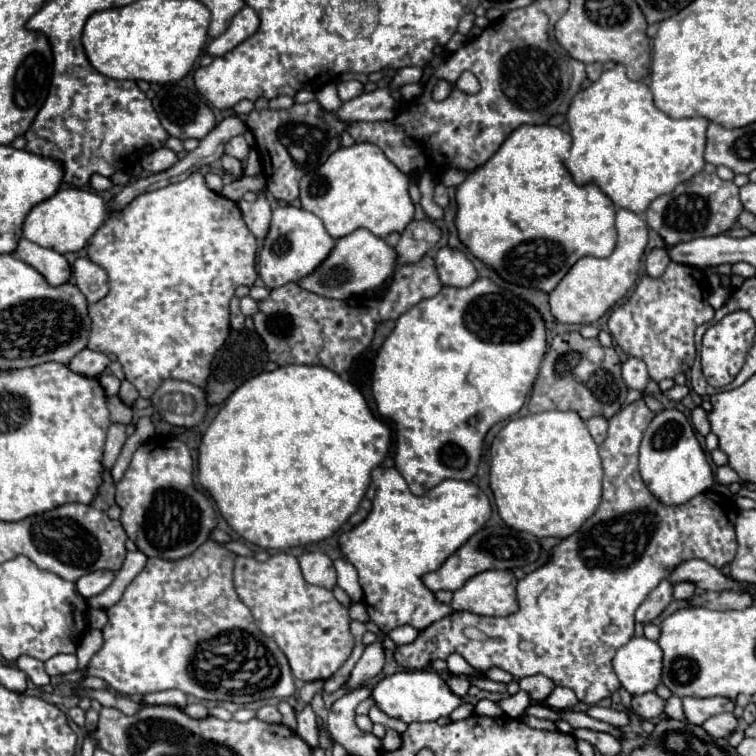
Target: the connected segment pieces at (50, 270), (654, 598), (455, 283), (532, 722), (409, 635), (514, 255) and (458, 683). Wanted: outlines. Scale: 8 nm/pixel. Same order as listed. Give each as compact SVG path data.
M21 238L15 256L19 260L23 260L25 264L33 266L51 286L61 286L65 282L69 282L71 276L71 266L65 260L63 254L51 250L51 248L43 248L35 242L29 242L25 238Z
M661 580L659 586L647 596L647 600L637 608L635 620L643 622L643 624L655 620L669 606L669 602L673 600L671 592L673 592L673 584L669 580Z
M441 248L435 256L435 264L437 264L437 272L443 286L467 288L477 280L475 266L461 250Z
M521 716L521 722L525 722L531 728L539 728L539 730L555 730L555 724L551 720L541 720L541 718L533 718L533 716Z
M399 626L395 630L389 632L389 638L395 642L395 644L409 644L411 640L415 640L415 636L419 634L419 630L411 628L411 626Z
M519 126L501 144L487 164L469 172L465 182L457 186L455 228L467 250L487 268L495 270L501 280L535 288L549 294L569 268L583 256L605 258L617 242L615 204L595 186L577 186L567 172L563 158L569 154L571 136L557 126Z
M451 676L451 678L447 678L445 682L447 682L447 686L451 688L451 692L457 694L459 698L463 698L463 696L467 694L469 686L471 686L467 680L461 680L461 678L457 678L457 676Z

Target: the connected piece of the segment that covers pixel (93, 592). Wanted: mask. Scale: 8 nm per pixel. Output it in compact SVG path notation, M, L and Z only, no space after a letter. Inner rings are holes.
M99 570L99 572L91 572L87 576L81 576L77 582L75 582L75 588L77 592L89 600L91 596L97 596L99 592L103 592L109 584L113 582L113 572L107 572L107 570Z

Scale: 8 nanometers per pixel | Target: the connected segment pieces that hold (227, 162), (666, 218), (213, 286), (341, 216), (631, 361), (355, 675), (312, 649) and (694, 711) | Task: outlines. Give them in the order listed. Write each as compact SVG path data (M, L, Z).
M223 156L221 162L223 162L223 170L225 170L227 174L231 174L231 176L235 176L235 178L241 178L241 176L243 176L243 164L241 164L237 158L233 158L233 156Z
M699 172L691 180L679 184L673 192L655 198L645 210L645 222L655 232L659 232L667 244L677 244L699 236L715 236L727 232L741 210L739 188L733 182L725 182L717 174Z
M193 172L187 180L183 182L175 182L169 184L165 188L153 190L153 192L145 192L141 196L137 196L127 208L123 208L121 212L113 212L107 222L95 232L95 236L91 238L89 244L89 260L99 264L107 276L109 276L109 294L99 300L97 304L89 306L89 318L91 318L91 336L89 336L89 348L103 352L103 354L115 354L125 378L139 390L139 394L143 398L151 398L153 392L159 388L159 384L167 378L179 378L179 380L187 380L195 386L203 388L203 380L207 380L209 376L209 366L211 360L215 356L215 352L223 346L223 340L227 338L229 332L229 300L233 298L233 292L237 286L245 284L245 286L253 286L257 280L257 272L255 272L255 252L257 252L257 244L255 244L255 236L251 234L251 230L247 228L247 224L243 222L243 216L237 208L235 202L219 196L217 192L209 190L203 174L201 172Z
M369 142L339 148L323 166L305 174L299 182L299 200L303 210L323 220L327 234L335 240L357 228L367 228L379 238L393 232L401 234L415 214L409 198L409 178L383 156L381 148Z
M627 358L623 364L623 380L629 388L635 388L639 392L645 390L647 382L649 382L649 374L647 374L647 366L643 360L639 358Z
M373 642L373 644L369 644L369 646L365 648L363 656L359 658L359 662L355 664L355 668L353 668L349 680L345 682L345 686L351 688L351 690L363 686L367 680L375 678L375 676L381 672L383 664L385 664L383 644L381 644L381 642Z
M279 552L265 562L257 562L255 558L247 558L247 556L235 556L233 576L235 576L235 590L241 598L241 602L251 610L259 630L265 636L273 638L277 642L277 646L285 652L295 678L299 678L303 682L327 680L349 658L355 642L349 632L351 618L347 614L347 608L337 602L337 598L333 596L331 590L307 584L301 576L299 562L295 556Z
M683 698L683 712L685 718L691 724L703 724L707 718L721 714L721 712L733 712L735 702L729 698Z

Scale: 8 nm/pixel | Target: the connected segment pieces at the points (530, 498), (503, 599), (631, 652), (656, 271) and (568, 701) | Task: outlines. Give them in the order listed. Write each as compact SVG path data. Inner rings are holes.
M539 412L525 418L511 420L491 444L491 470L489 488L495 496L497 512L501 520L519 532L533 534L537 538L567 538L581 528L581 524L595 512L601 496L601 458L597 444L587 432L587 424L575 416L575 412Z
M511 570L481 572L453 594L451 608L479 616L509 616L517 610L515 584Z
M639 636L615 652L613 670L621 686L631 696L637 696L655 690L661 682L661 658L663 652L659 644Z
M653 248L649 254L647 254L647 258L645 258L645 268L647 268L647 274L649 276L661 276L663 272L665 272L665 268L667 268L667 264L671 262L671 258L669 258L669 254L667 254L667 250L665 248Z
M557 686L557 688L551 692L551 696L549 696L545 702L541 702L541 704L551 706L551 708L555 708L555 710L571 710L571 708L577 704L577 696L575 696L575 692L573 692L571 688L561 688L561 686Z

